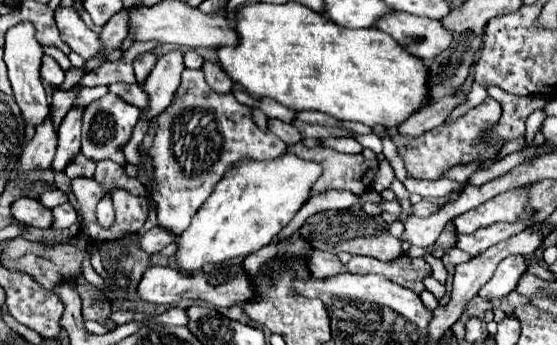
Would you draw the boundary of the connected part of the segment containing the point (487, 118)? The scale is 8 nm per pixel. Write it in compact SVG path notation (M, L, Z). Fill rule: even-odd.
M487 98L479 106L471 108L467 114L457 118L457 122L441 124L439 128L429 130L419 138L395 134L395 136L391 136L391 140L397 146L397 152L401 154L401 158L405 160L409 176L425 178L425 180L439 180L451 166L465 164L465 162L487 162L487 160L495 160L499 156L499 152L503 148L501 140L497 140L497 144L481 140L483 132L499 122L499 116L501 116L499 102L493 98Z

